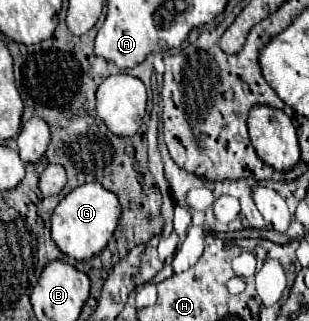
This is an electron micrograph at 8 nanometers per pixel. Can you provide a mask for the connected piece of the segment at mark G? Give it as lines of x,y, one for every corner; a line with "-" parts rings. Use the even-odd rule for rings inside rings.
99,183
79,185
55,207
51,217
51,237
63,255
75,261
89,261
107,247
119,223
119,215
121,205
115,193
103,189

